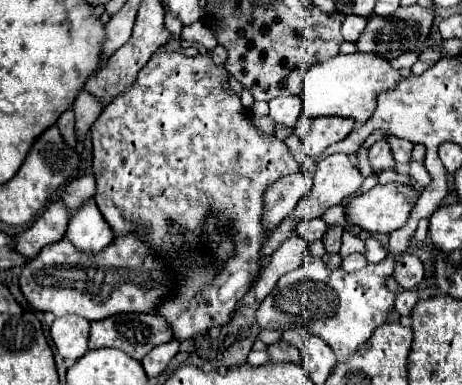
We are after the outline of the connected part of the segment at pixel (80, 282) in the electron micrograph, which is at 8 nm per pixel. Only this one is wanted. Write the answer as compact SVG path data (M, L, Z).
M64 237L58 245L42 249L36 259L30 259L22 267L20 289L30 307L38 311L50 311L56 317L74 313L88 321L96 321L122 311L154 311L154 301L162 297L162 273L158 273L158 261L154 261L134 237L112 241L98 257L82 257L82 253L78 253Z

